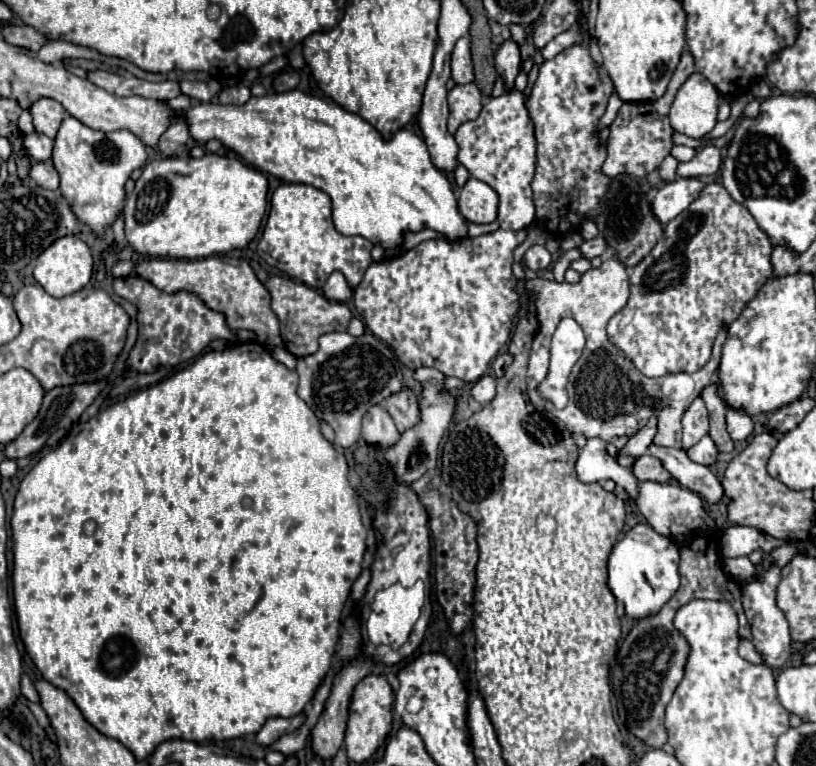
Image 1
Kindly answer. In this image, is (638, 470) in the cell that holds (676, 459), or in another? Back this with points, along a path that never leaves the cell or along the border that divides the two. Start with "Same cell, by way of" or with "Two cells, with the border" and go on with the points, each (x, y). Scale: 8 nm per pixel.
Two cells, with the border (649, 453), (652, 456), (658, 458), (660, 462), (662, 462), (664, 468), (666, 468), (666, 470), (670, 472), (672, 480)

